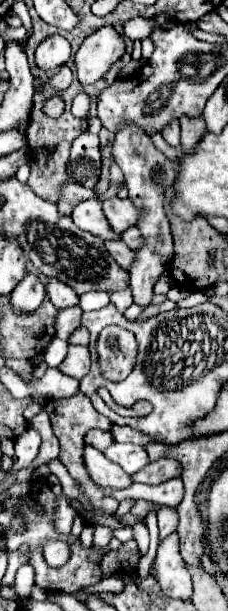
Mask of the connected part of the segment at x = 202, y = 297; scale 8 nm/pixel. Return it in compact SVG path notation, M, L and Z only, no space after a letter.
M193 291L189 295L189 297L179 301L177 303L177 307L188 309L188 308L192 308L198 304L204 303L208 300L209 300L209 298L201 291Z

